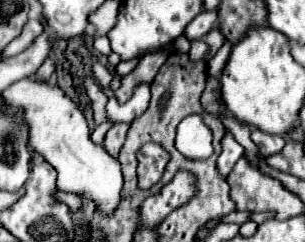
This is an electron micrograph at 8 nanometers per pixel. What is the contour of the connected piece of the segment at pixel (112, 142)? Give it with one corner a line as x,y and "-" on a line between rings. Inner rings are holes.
115,123
115,125
113,125
113,131
111,131
111,129
107,131
107,135
105,135
105,145
103,145
103,147
107,149
109,155
117,157
119,149
121,149
125,137
127,137
127,129
129,129
127,123

